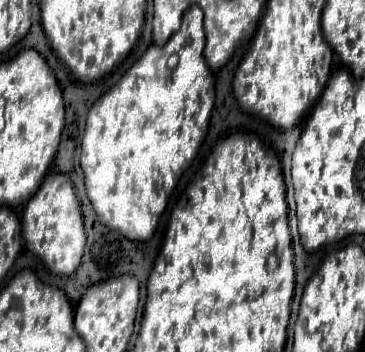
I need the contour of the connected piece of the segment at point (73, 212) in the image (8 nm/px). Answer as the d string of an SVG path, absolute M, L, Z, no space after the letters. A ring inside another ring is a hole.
M51 173L23 211L23 239L27 249L43 261L53 275L71 275L81 265L85 249L85 227L73 183L63 173Z

